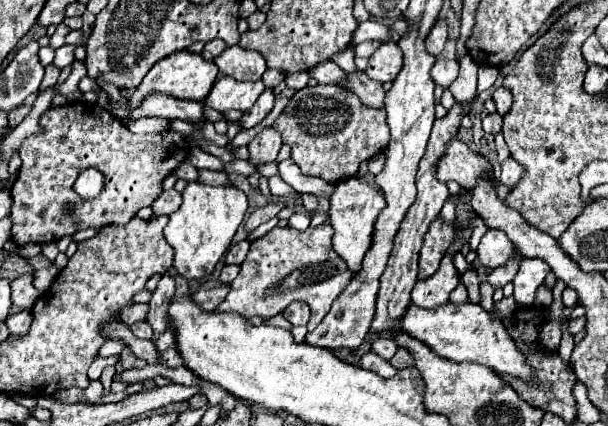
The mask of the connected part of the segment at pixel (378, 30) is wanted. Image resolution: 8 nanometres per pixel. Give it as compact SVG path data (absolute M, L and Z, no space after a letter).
M367 20L367 22L361 22L353 34L353 44L359 44L363 40L381 40L385 42L389 38L389 30L387 26L383 26L381 22L373 22L373 20Z

